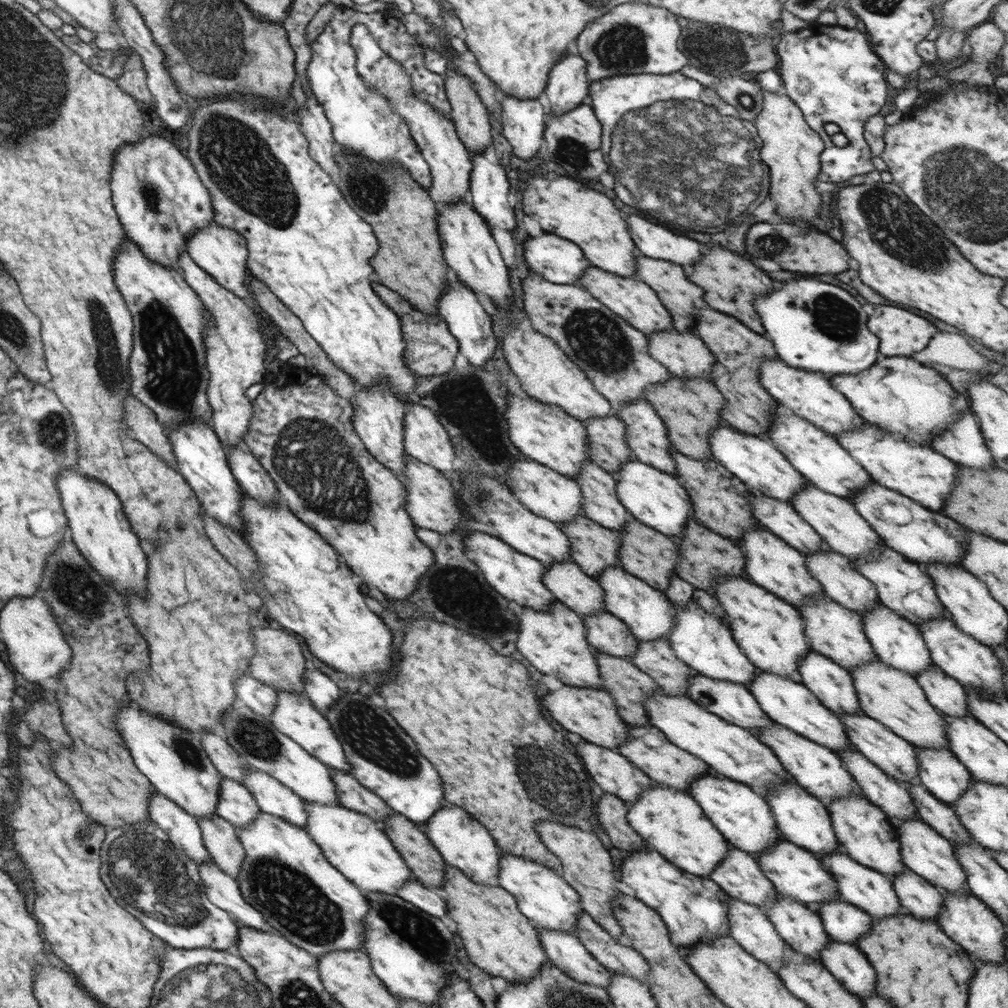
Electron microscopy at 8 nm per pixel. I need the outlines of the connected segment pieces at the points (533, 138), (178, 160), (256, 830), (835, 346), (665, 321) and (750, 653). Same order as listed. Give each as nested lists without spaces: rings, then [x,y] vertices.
[[[504,93],[498,94],[498,97],[501,104],[503,135],[512,145],[514,154],[524,160],[534,160],[540,157],[537,152],[540,150],[540,142],[542,142],[545,122],[548,118],[548,114],[544,112],[544,106],[538,99],[520,100]]]
[[[146,135],[139,141],[124,145],[114,158],[114,168],[111,170],[109,183],[113,191],[113,205],[125,229],[127,238],[134,241],[154,262],[174,269],[180,274],[178,266],[179,254],[187,250],[188,240],[197,230],[214,223],[213,203],[209,190],[198,180],[198,173],[187,156],[168,140]]]
[[[260,812],[253,823],[237,828],[237,831],[246,853],[237,880],[241,897],[262,913],[264,921],[274,932],[278,932],[294,946],[316,957],[335,950],[363,950],[363,942],[367,937],[364,918],[370,912],[370,903],[360,888],[348,881],[326,860],[322,848],[314,843],[305,828],[280,817]]]
[[[811,276],[782,281],[780,288],[775,288],[765,295],[758,295],[753,300],[753,307],[761,318],[759,321],[763,324],[765,337],[772,341],[779,358],[789,366],[834,378],[838,374],[864,372],[878,362],[879,338],[868,330],[869,316],[864,311],[864,306],[841,287]]]
[[[590,265],[579,278],[579,283],[598,302],[607,306],[614,314],[629,322],[630,326],[641,330],[646,335],[674,329],[670,313],[662,306],[654,290],[642,280],[634,277],[618,276],[597,266]]]
[[[744,577],[721,578],[712,595],[725,610],[725,617],[729,622],[734,641],[744,651],[752,664],[763,671],[782,675],[797,683],[801,682],[799,662],[808,651],[812,651],[812,647],[806,639],[805,622],[794,606]]]

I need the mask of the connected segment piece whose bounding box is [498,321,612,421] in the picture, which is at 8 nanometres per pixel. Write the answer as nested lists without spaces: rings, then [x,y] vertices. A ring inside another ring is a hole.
[[[520,322],[506,326],[498,340],[498,348],[501,347],[508,367],[512,368],[514,375],[518,377],[522,390],[534,399],[558,406],[566,414],[580,421],[589,418],[610,416],[612,405],[610,401],[599,394],[594,385],[579,370],[578,366],[571,362],[566,353],[559,348],[555,340],[539,332],[527,332],[520,328]]]

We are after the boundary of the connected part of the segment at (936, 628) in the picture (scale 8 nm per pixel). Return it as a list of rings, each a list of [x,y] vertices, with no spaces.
[[[950,617],[932,619],[917,627],[924,637],[930,658],[936,667],[942,669],[948,676],[955,678],[964,687],[990,691],[1007,699],[1003,684],[1003,664],[994,657],[990,647],[980,644],[978,640],[972,638],[973,636],[963,633]]]

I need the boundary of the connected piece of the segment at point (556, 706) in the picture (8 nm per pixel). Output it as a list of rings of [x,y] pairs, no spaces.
[[[564,685],[542,696],[542,706],[548,708],[550,718],[556,720],[560,726],[598,746],[617,752],[619,746],[627,739],[628,724],[618,714],[615,702],[604,689]]]

